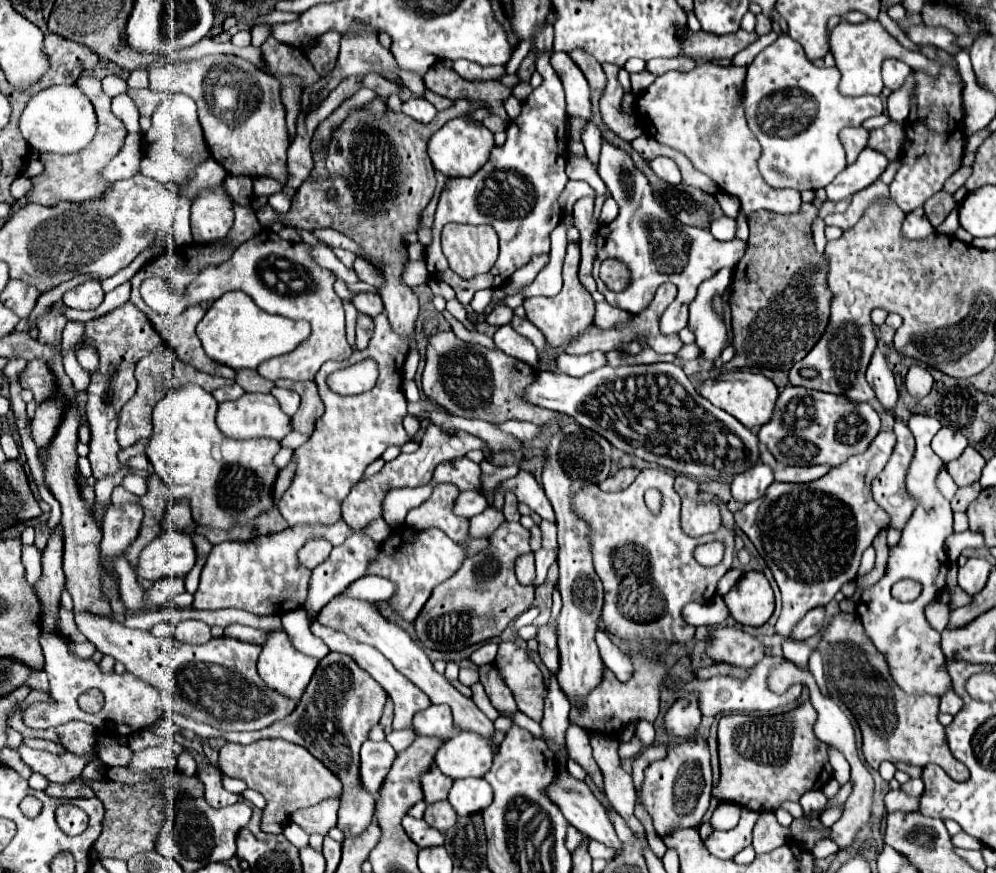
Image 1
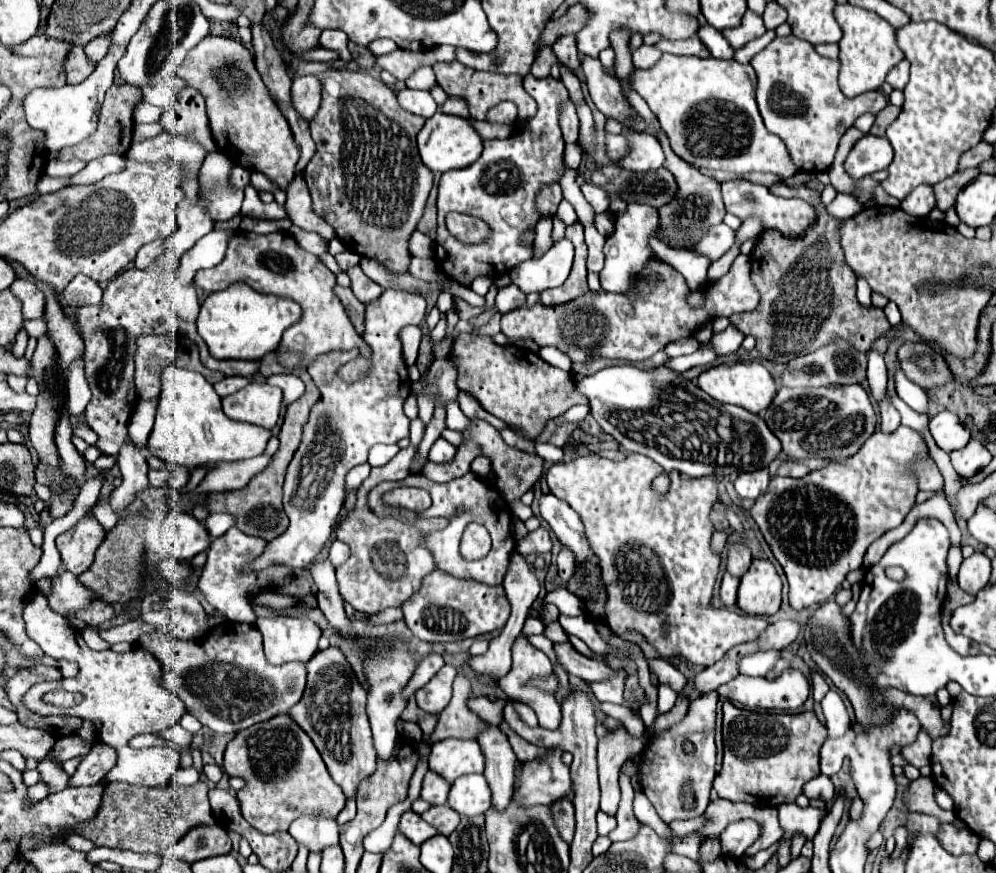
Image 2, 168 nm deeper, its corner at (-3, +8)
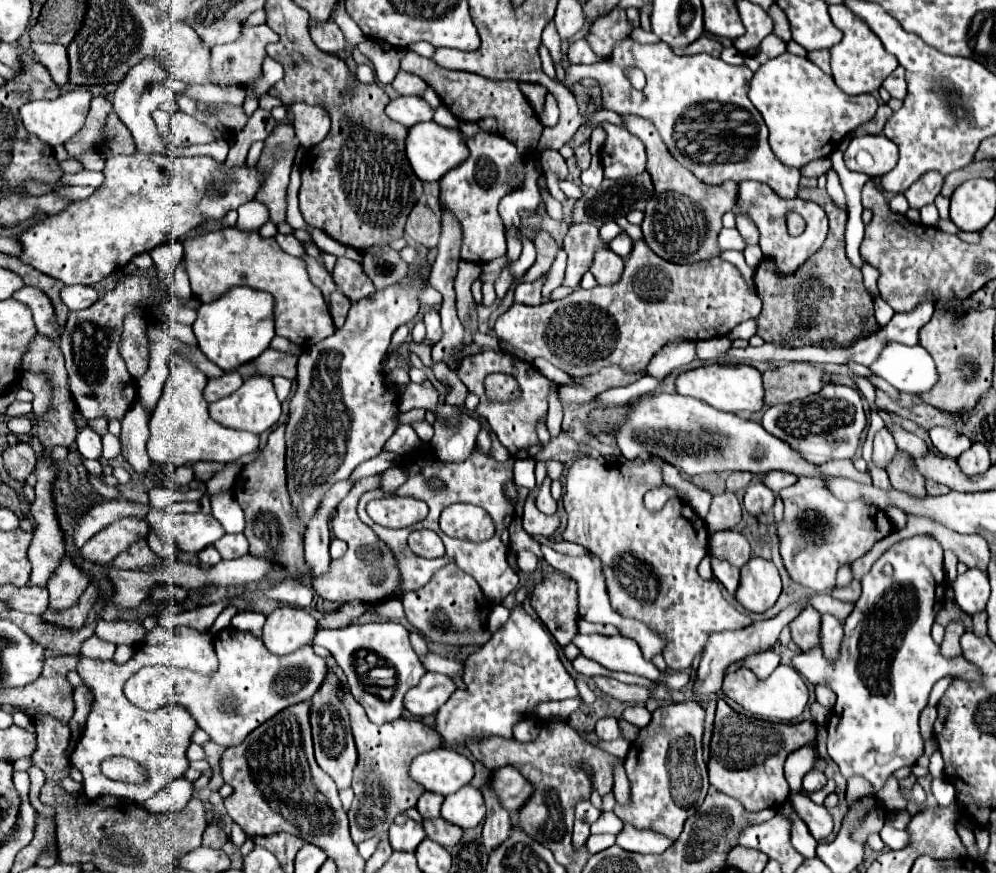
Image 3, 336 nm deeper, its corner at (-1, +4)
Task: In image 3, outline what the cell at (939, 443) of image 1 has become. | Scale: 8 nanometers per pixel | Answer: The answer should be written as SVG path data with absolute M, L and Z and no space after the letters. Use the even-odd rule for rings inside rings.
M932 427L928 433L930 433L930 439L932 439L932 445L944 457L956 459L962 451L966 451L972 445L966 435L960 435L958 431L954 431L950 427Z

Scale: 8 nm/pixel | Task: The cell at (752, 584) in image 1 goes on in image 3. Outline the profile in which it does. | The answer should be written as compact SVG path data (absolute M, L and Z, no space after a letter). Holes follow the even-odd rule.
M752 557L742 567L742 579L736 591L736 599L744 609L752 613L764 613L778 601L780 589L780 575L774 563Z

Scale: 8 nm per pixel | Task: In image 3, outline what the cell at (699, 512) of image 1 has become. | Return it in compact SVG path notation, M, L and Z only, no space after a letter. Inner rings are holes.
M723 530L709 538L710 552L740 569L751 558L751 547L746 537L735 530Z

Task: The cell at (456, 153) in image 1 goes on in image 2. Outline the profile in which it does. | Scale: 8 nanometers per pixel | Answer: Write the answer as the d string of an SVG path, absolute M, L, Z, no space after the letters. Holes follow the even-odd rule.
M436 113L434 117L428 117L424 127L418 133L418 151L422 157L422 163L430 171L452 171L452 169L464 169L466 165L472 165L480 153L482 153L482 139L476 133L476 129L470 125L468 119L456 117L456 115L446 115L446 113Z

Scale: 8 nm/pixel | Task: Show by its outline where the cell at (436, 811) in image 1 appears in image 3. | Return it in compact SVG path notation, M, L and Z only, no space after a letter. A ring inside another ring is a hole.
M442 817L428 819L428 821L424 819L422 825L424 825L426 833L428 833L428 839L444 845L446 849L452 849L462 839L462 827L456 827L454 823L448 823Z

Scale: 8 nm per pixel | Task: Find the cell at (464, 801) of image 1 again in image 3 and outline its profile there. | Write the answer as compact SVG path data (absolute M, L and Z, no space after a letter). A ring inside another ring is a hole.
M464 785L460 791L448 795L442 803L442 817L462 829L476 827L484 815L484 797L474 785Z

